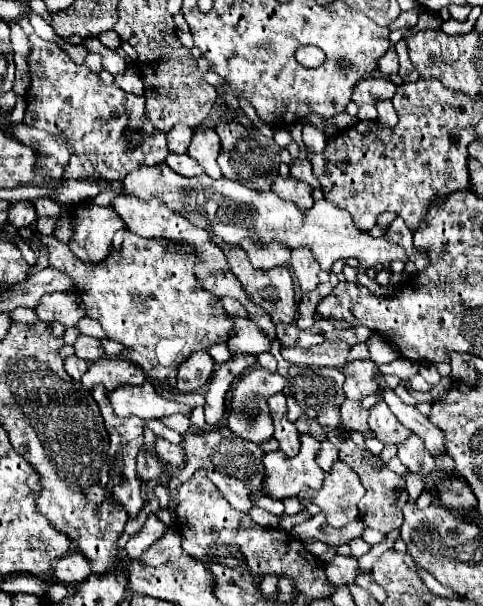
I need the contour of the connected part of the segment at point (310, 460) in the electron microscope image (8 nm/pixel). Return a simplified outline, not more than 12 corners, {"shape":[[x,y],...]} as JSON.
{"shape":[[301,434],[301,450],[263,454],[263,494],[275,500],[319,490],[321,442]]}

